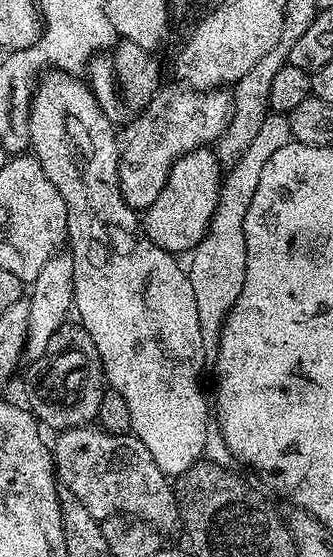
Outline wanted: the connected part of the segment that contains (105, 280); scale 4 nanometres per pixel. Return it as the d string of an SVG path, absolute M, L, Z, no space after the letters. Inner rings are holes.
M54 71L51 72L48 79L43 78L35 87L35 93L32 96L32 105L29 107L29 131L31 152L40 160L42 171L54 187L58 187L58 195L68 208L68 236L67 240L72 241L70 252L72 254L72 266L74 267L74 291L72 292L72 304L74 313L79 324L94 339L94 347L98 347L98 355L102 359L104 368L104 380L122 399L126 399L126 407L130 407L130 423L132 424L132 433L154 455L154 463L163 471L164 476L169 479L183 478L188 470L195 467L201 458L204 457L204 448L206 447L206 435L210 432L210 401L204 398L204 389L200 386L200 372L204 369L204 358L206 352L202 343L202 330L198 321L198 308L194 299L194 290L188 282L188 274L185 266L179 265L177 258L173 254L167 253L162 247L158 247L144 233L144 227L137 210L131 209L126 203L126 199L120 190L120 150L121 142L116 142L117 126L98 107L96 96L92 93L92 86L87 80L79 76L73 76L70 73Z

